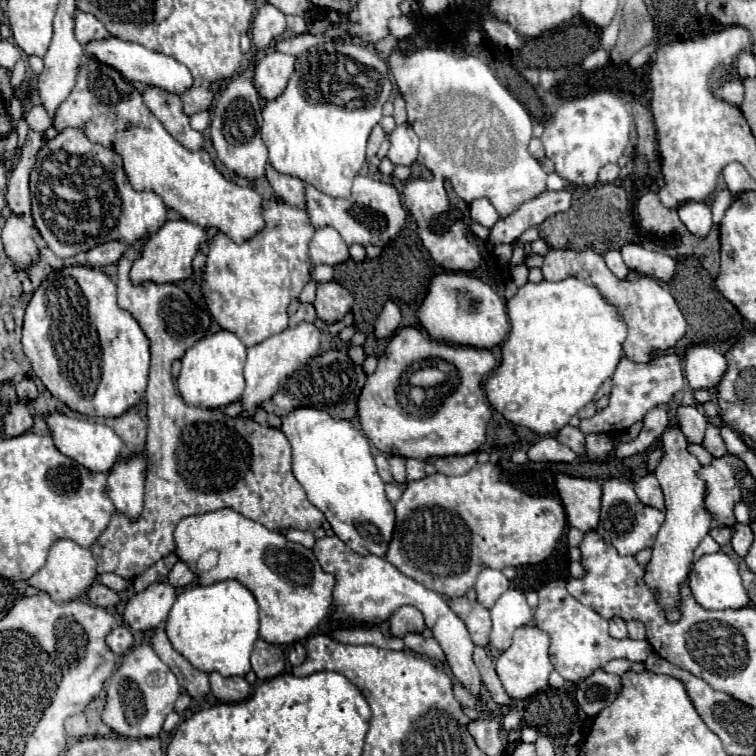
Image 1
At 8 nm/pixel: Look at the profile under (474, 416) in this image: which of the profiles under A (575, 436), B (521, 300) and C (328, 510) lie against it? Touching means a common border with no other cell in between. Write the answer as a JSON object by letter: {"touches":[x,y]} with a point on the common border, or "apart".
{"A":"apart","B":{"touches":[485,390]},"C":{"touches":[365,435]}}

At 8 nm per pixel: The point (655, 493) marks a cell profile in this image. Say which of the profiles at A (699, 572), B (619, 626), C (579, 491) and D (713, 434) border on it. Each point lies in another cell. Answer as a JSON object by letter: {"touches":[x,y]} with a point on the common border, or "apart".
{"A":"apart","B":"apart","C":"apart","D":"apart"}

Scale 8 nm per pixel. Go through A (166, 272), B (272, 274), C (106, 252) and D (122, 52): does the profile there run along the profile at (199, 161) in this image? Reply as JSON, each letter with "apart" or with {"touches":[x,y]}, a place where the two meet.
{"A":{"touches":[194,223]},"B":{"touches":[255,234]},"C":"apart","D":{"touches":[114,69]}}

